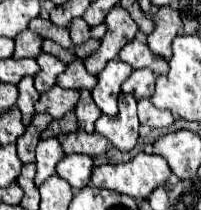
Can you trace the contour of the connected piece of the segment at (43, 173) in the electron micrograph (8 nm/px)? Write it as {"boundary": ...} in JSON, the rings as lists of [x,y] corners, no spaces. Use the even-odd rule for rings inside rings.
{"boundary":[[[44,139],[36,147],[36,185],[42,185],[48,177],[56,175],[56,165],[64,157],[64,151],[60,149],[58,139]]]}

